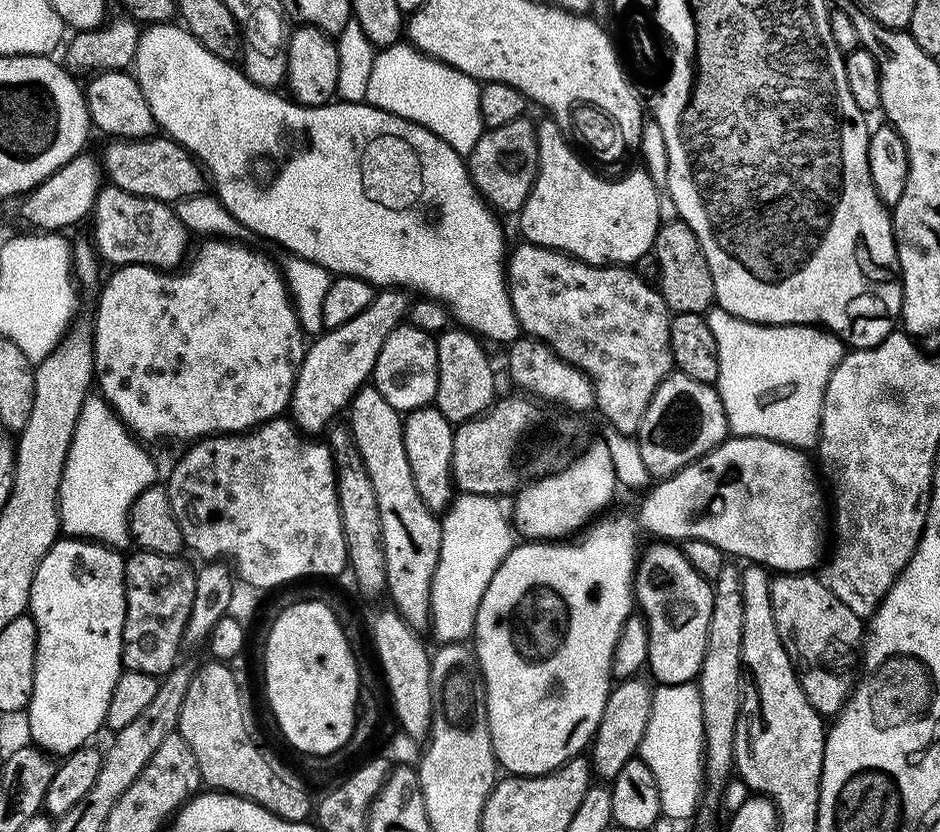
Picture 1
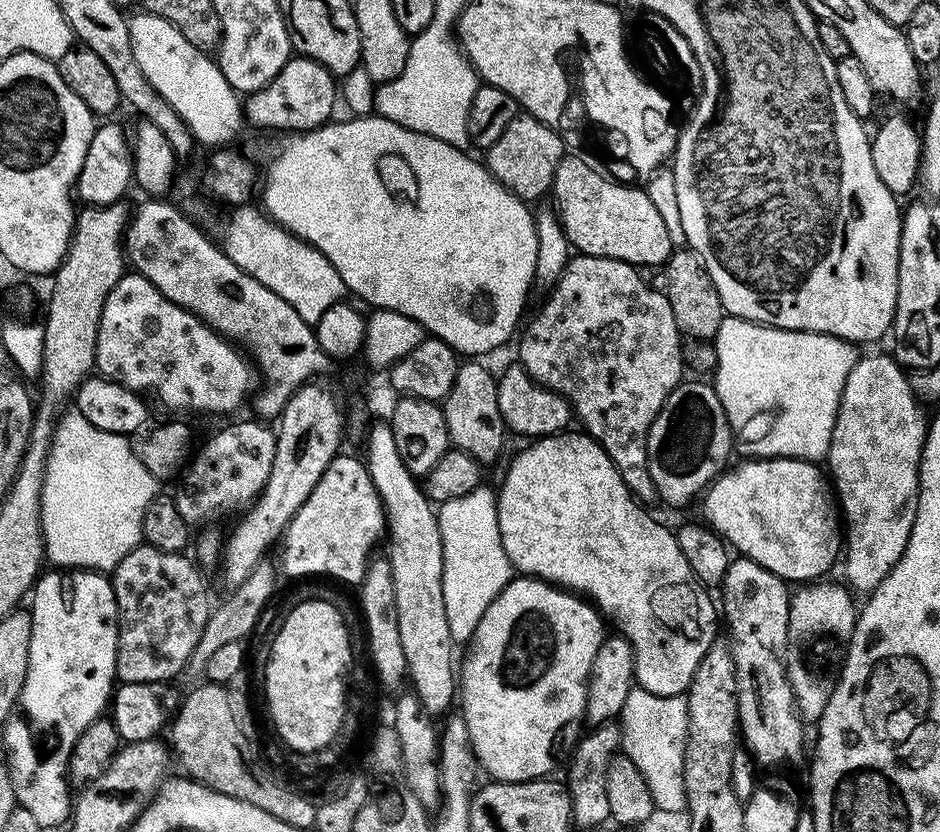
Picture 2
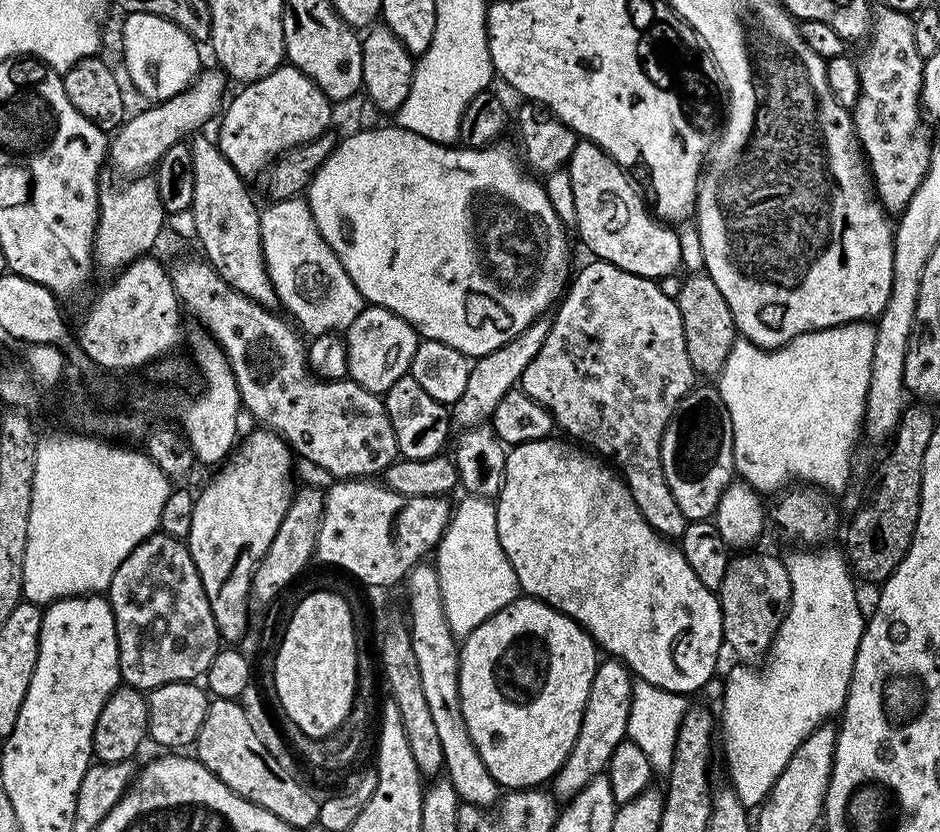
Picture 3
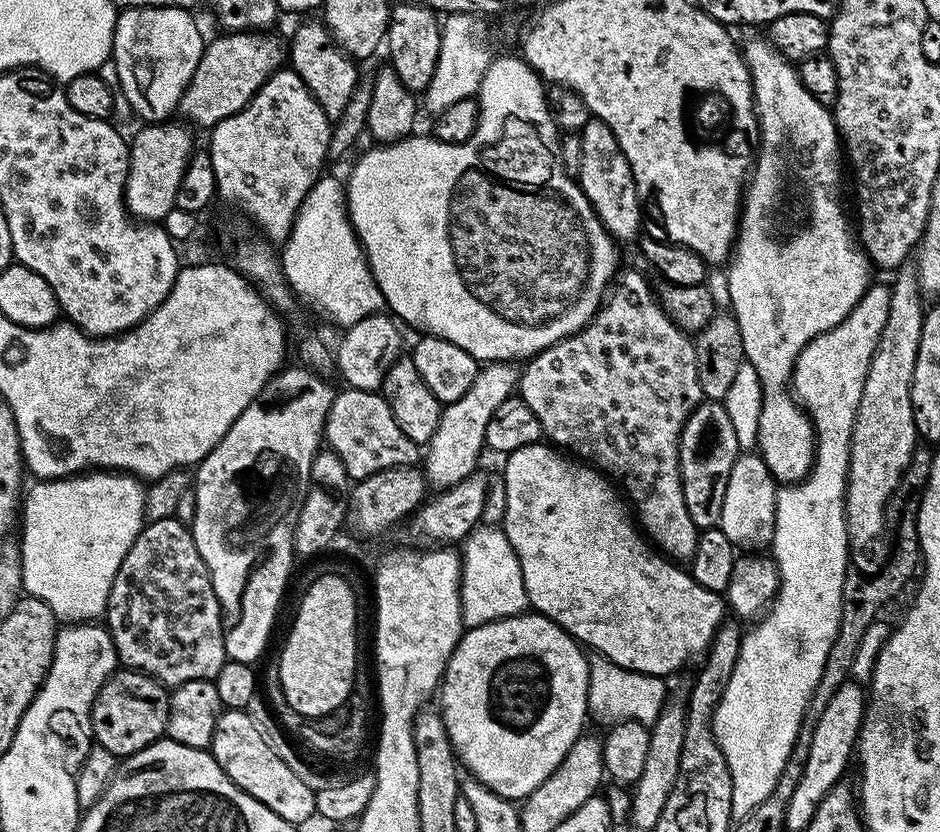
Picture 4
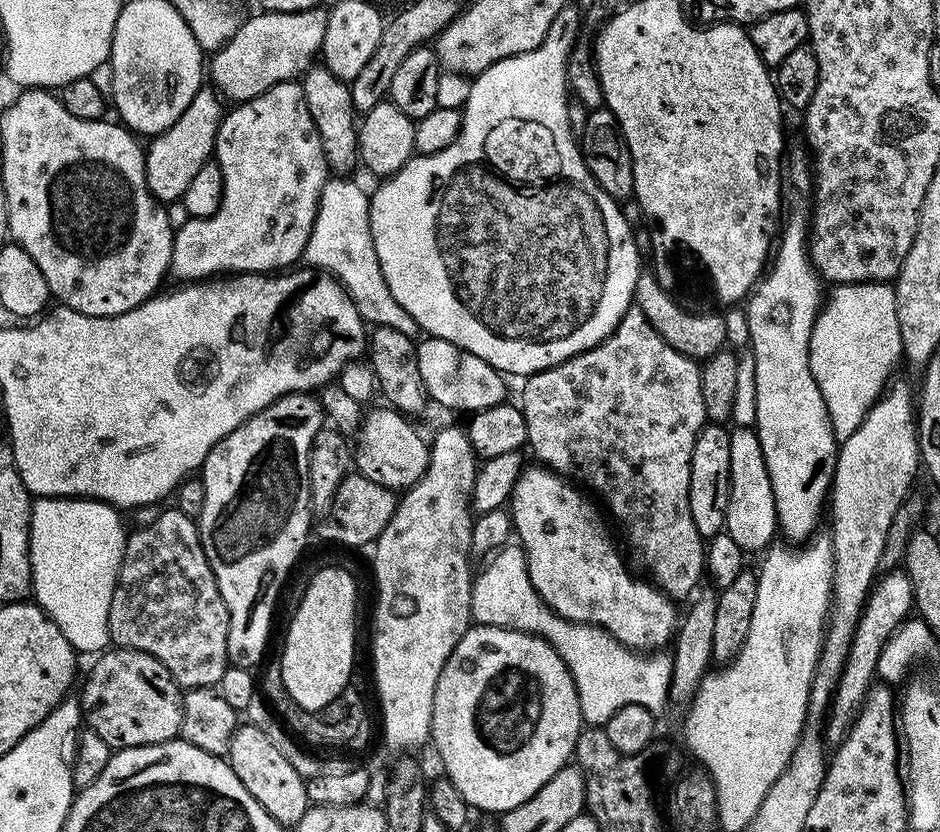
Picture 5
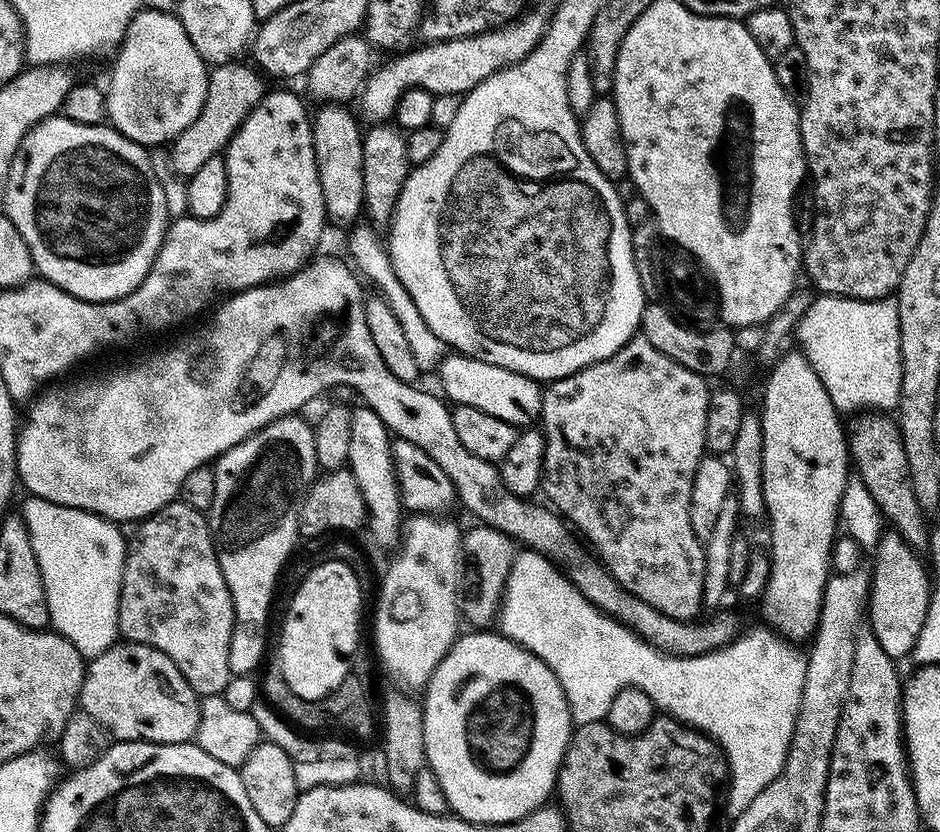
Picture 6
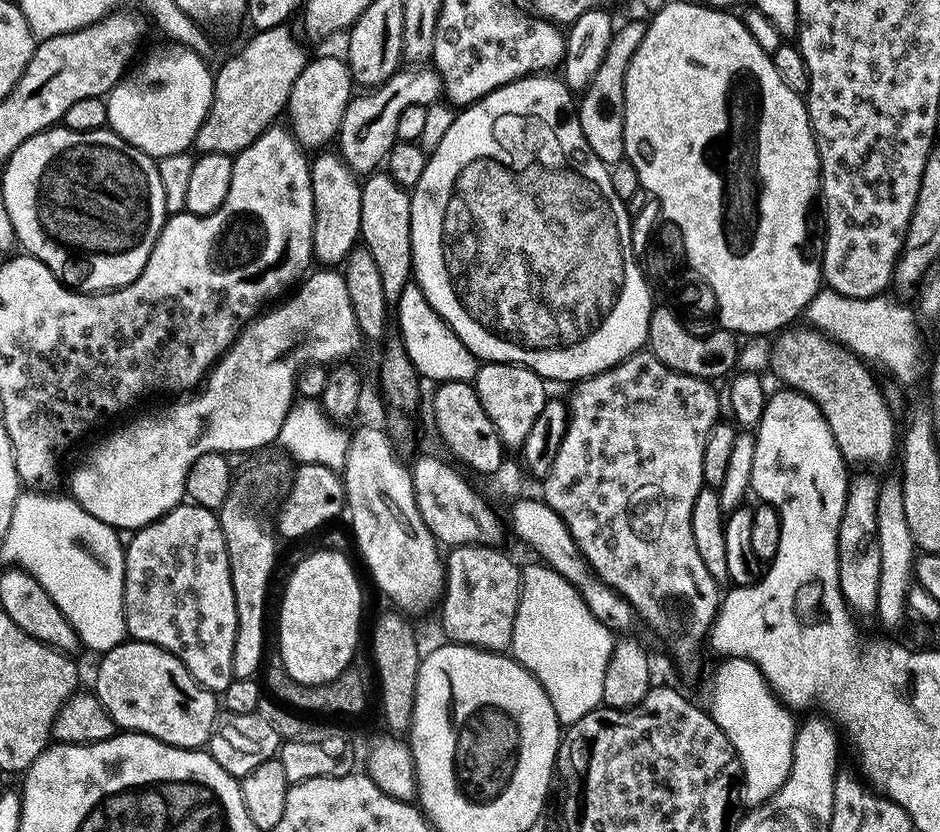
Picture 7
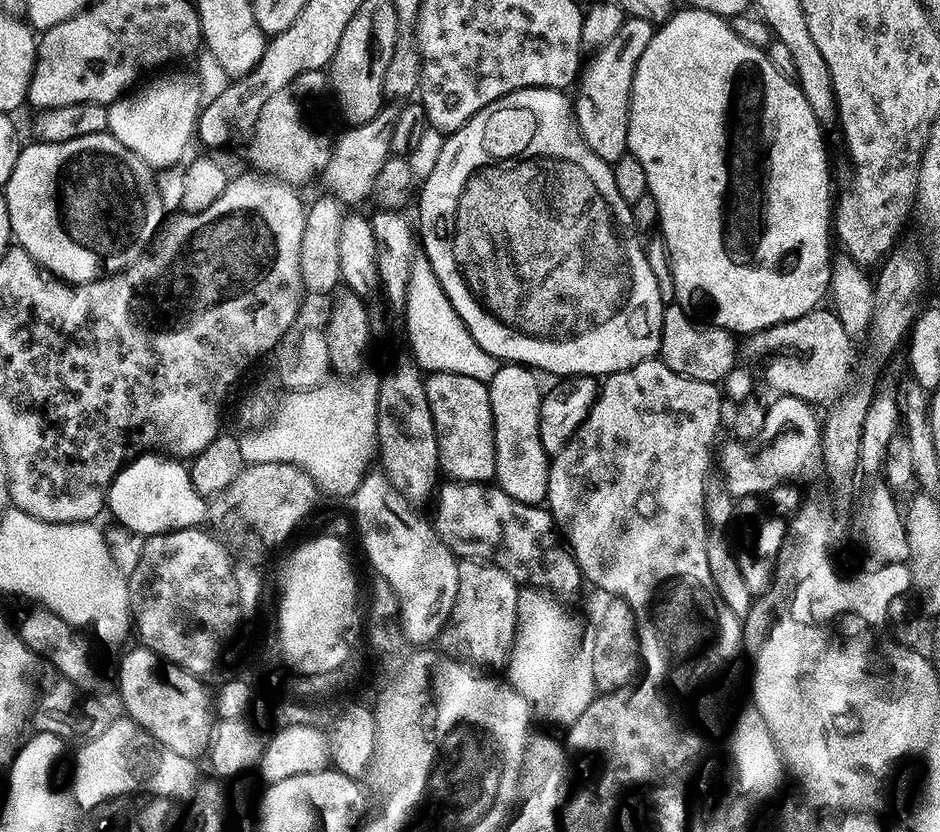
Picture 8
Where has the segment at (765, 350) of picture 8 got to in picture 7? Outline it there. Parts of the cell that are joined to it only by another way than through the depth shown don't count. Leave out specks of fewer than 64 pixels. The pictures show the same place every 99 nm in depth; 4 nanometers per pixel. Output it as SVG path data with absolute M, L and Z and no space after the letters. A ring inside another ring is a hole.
M808 326L795 328L781 331L775 337L776 345L767 353L771 374L784 383L781 385L809 396L816 403L849 465L864 464L860 466L877 470L891 460L893 463L898 452L898 424L896 428L893 405L884 396L884 388L876 385L873 369L843 344L829 340L823 332Z

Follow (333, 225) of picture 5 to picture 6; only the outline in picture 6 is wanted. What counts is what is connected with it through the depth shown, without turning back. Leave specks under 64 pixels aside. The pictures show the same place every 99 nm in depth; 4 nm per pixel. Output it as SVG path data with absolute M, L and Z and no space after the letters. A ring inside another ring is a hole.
M356 226L351 229L351 232L353 231L352 237L348 240L349 254L347 253L347 255L350 257L355 271L369 285L371 285L370 283L376 284L375 291L383 296L384 301L390 306L390 310L394 310L394 315L398 317L398 323L402 325L402 330L406 333L407 340L410 341L410 350L413 351L414 359L418 361L420 369L435 369L445 355L446 346L436 337L434 330L430 330L430 326L426 326L422 314L418 314L418 306L414 306L414 298L410 298L406 286L402 286L402 282L392 265L392 259L388 257L388 249L382 243L381 237L379 240L371 232L371 230L373 231L371 227L368 227L369 229L360 227Z

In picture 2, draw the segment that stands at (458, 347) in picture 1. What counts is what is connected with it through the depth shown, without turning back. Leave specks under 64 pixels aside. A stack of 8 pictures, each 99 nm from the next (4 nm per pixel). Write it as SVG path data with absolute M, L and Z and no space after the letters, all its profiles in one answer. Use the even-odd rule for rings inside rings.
M480 362L464 363L457 367L454 386L450 386L442 401L448 439L455 451L470 454L479 464L488 466L499 458L506 437L504 419L498 410L497 377L491 376Z

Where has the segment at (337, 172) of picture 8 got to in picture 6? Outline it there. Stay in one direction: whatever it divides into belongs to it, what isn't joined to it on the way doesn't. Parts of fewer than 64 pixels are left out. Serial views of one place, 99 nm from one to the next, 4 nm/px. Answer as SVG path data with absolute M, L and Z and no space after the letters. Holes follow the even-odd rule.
M527 11L515 22L499 29L480 32L478 35L442 40L438 44L421 43L413 52L401 51L394 60L388 61L369 75L359 93L360 108L368 122L388 122L395 117L396 107L404 94L412 88L421 88L433 96L459 96L471 92L501 68L524 60L540 44L547 28L547 15Z

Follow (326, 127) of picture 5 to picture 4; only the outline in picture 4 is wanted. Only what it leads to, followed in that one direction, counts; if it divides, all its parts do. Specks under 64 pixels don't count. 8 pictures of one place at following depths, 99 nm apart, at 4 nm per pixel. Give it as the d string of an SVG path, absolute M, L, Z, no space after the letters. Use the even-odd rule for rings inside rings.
M323 23L297 26L296 33L292 36L292 44L290 40L291 71L296 72L298 78L302 78L306 90L310 90L318 106L322 106L329 121L334 122L342 114L342 110L346 110L346 102L350 102L350 94L354 94L356 89L356 67L357 61L336 43L332 33Z

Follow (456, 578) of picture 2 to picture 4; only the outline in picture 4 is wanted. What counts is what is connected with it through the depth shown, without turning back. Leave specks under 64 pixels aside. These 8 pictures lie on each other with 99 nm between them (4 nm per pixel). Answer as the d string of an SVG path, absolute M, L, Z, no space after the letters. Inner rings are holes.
M477 526L462 541L460 605L465 629L477 628L491 620L505 620L529 611L522 566L506 538L503 527Z

